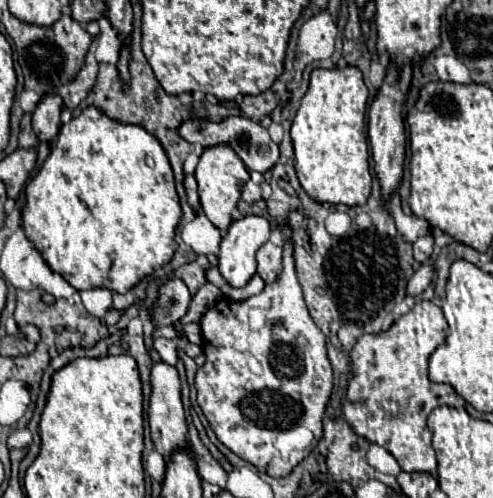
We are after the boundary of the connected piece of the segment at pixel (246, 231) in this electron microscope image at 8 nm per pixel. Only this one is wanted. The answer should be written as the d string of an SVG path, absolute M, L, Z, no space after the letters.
M264 216L234 220L222 238L218 268L230 286L244 286L256 272L256 252L270 240L270 222Z

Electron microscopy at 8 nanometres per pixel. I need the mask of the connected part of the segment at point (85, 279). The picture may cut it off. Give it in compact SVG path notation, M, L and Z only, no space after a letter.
M94 106L84 108L76 118L72 118L68 124L64 124L60 128L58 136L54 138L54 142L50 146L48 158L40 166L38 174L28 182L24 194L26 194L26 202L24 202L24 208L22 208L22 226L24 226L26 238L36 246L36 250L42 254L42 258L46 260L46 264L56 274L60 274L70 286L74 286L78 292L80 290L90 290L90 288L108 288L112 292L124 294L134 284L138 284L144 276L148 276L154 268L160 268L166 262L170 262L174 250L178 248L178 244L174 242L174 230L176 230L176 226L178 226L178 222L182 218L182 210L180 210L178 194L174 190L172 168L170 168L170 162L168 162L168 158L166 158L160 142L152 134L148 134L142 126L120 124L116 120L110 120L104 112L96 110Z

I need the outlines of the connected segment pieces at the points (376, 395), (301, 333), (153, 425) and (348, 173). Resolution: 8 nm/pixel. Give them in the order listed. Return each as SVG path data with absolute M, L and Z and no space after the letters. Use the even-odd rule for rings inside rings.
M430 300L416 302L410 312L400 316L388 330L382 330L380 334L362 334L352 350L348 352L350 364L352 364L352 378L348 382L348 392L342 406L344 420L352 426L354 434L360 438L366 438L372 444L378 444L386 448L406 472L430 472L436 476L436 454L432 450L432 430L428 428L426 420L428 414L442 404L458 408L459 396L448 384L434 384L428 378L428 358L436 350L438 344L446 340L448 322L442 314L442 308L438 308Z
M282 224L282 226L280 226L280 232L282 232L282 238L284 238L284 244L282 244L282 248L284 248L284 260L282 260L282 264L284 264L284 268L282 268L282 274L278 276L278 280L274 280L272 284L266 284L264 290L262 290L258 296L252 296L252 298L242 300L242 302L230 300L230 298L226 298L226 296L224 296L224 298L218 298L218 300L206 310L206 314L202 316L200 328L202 328L202 345L204 345L203 349L206 355L206 364L204 364L202 368L198 368L198 372L196 372L198 404L200 404L202 412L204 412L204 416L208 418L208 422L210 422L214 434L218 436L218 440L220 440L226 448L230 448L234 454L238 454L240 458L244 458L246 462L250 462L252 466L256 466L260 472L264 472L264 474L268 474L268 476L286 476L286 474L290 474L290 470L292 470L304 456L308 456L308 454L312 452L312 448L320 442L320 438L322 438L322 416L324 416L324 410L326 410L326 404L328 404L330 392L332 392L332 368L330 368L330 362L328 362L328 356L326 356L326 338L324 338L322 330L314 324L314 320L310 318L310 314L308 314L308 308L306 308L304 298L302 298L302 288L300 288L300 284L298 284L296 270L294 270L294 256L292 256L292 254L294 254L294 242L292 242L292 230L290 230L286 224ZM314 376L322 380L320 386L314 384ZM300 428L312 432L310 444L304 446L304 448L280 448L280 446L296 446L296 444L292 442L292 432L294 432L294 430L300 430Z
M156 362L152 364L150 370L150 384L152 384L152 392L150 392L150 408L148 408L148 420L150 420L150 434L152 434L152 442L158 448L158 452L164 456L164 460L168 460L170 452L176 446L186 446L188 442L188 430L186 430L186 418L184 418L184 408L182 408L182 384L180 384L180 374L176 370L176 366L170 366L166 362Z
M346 66L344 70L314 70L310 76L310 88L304 94L300 108L296 112L292 124L292 142L296 154L296 172L304 192L324 204L346 204L346 206L362 206L372 188L370 164L368 164L368 138L366 138L366 104L368 104L368 88L362 80L362 72L358 68Z

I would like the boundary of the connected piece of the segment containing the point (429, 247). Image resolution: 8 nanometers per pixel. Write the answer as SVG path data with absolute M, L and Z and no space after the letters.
M426 234L426 236L420 236L416 242L414 242L414 258L418 262L426 262L430 258L434 250L434 238L432 234Z

